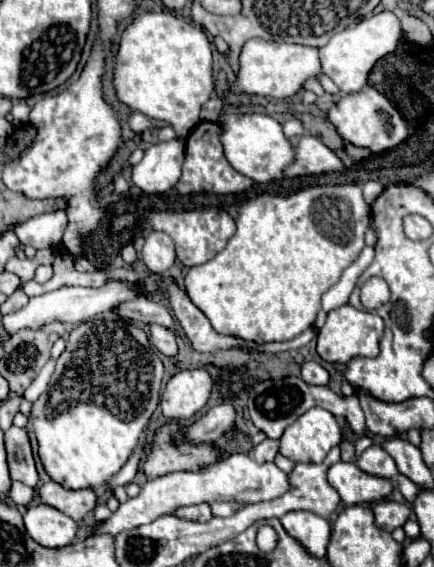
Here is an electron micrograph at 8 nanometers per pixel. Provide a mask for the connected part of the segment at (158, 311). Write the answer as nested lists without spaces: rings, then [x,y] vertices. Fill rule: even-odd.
[[[136,295],[130,301],[122,301],[114,307],[114,315],[126,319],[126,321],[136,321],[140,325],[148,323],[158,323],[168,329],[174,329],[174,319],[170,311],[164,305],[158,305],[146,295]]]

